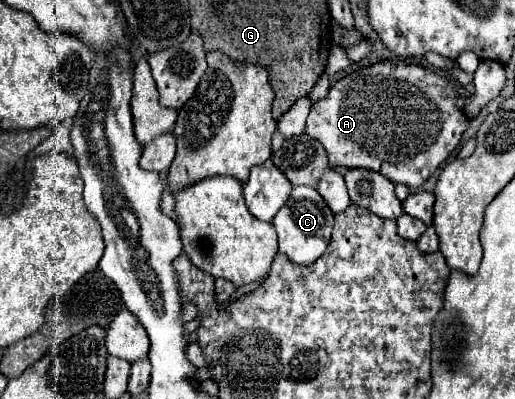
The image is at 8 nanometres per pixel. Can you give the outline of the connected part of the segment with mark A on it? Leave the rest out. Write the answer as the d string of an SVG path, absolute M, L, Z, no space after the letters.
M400 58L382 60L338 80L324 100L312 104L304 132L324 146L332 168L346 166L376 170L394 184L406 184L414 190L446 162L468 128L466 114L456 106L458 96L460 92L456 90L456 84L444 74L424 70L420 64L406 64Z

